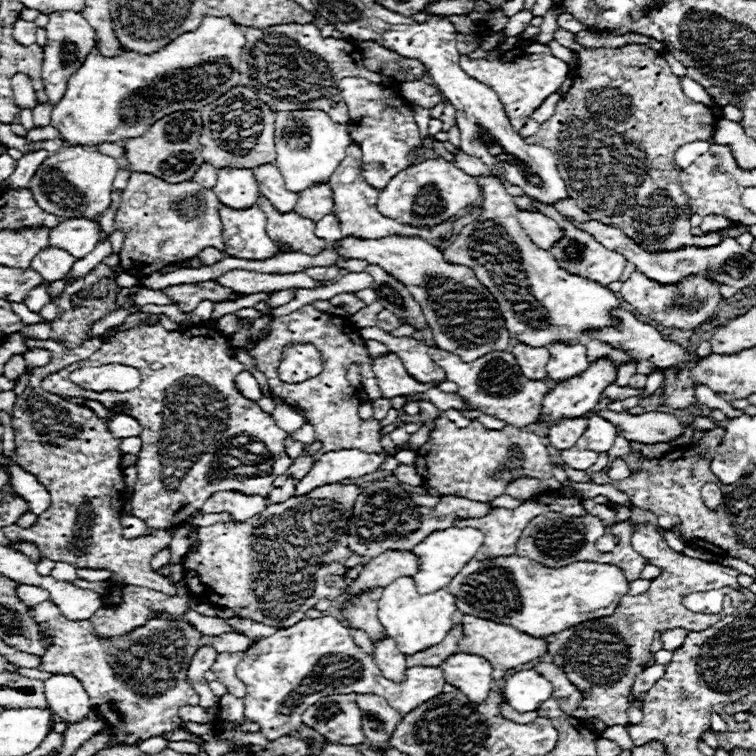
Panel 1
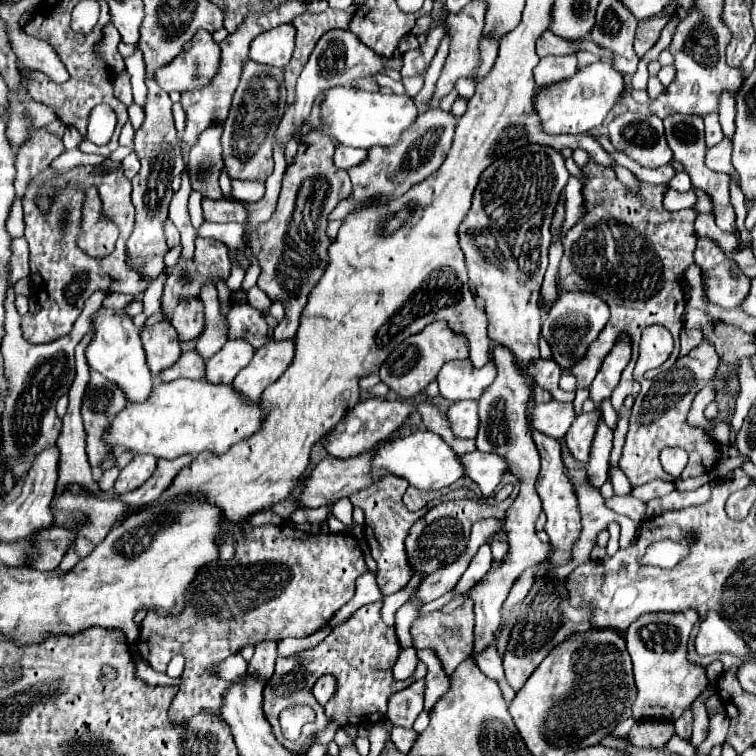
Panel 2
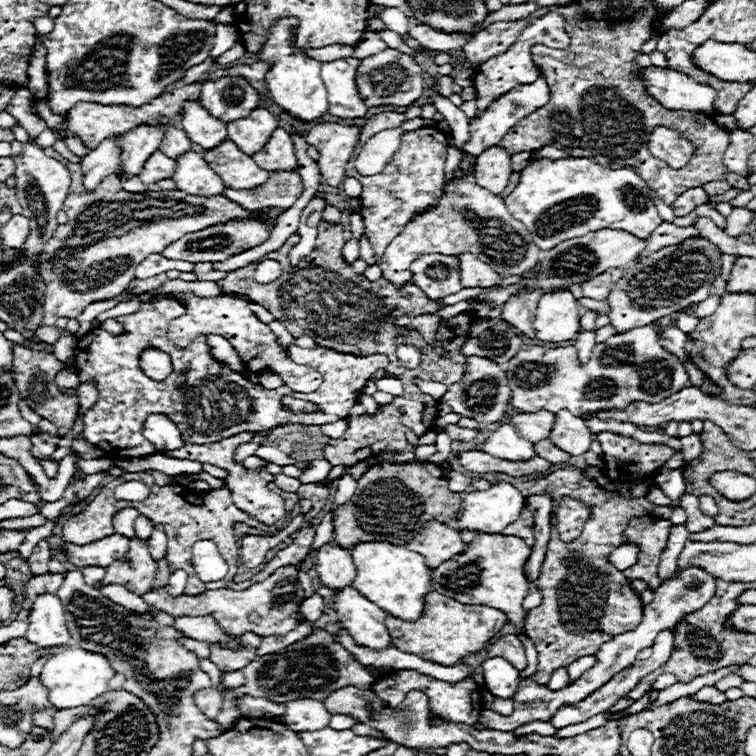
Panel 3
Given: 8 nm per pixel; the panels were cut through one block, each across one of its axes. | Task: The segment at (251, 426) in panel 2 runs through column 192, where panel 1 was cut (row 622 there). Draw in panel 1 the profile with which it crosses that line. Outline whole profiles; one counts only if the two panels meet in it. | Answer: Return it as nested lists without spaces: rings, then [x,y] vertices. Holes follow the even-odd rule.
[[[412,576],[396,578],[392,584],[384,586],[382,598],[378,600],[378,620],[382,622],[386,634],[394,638],[402,654],[416,654],[440,644],[444,636],[456,626],[458,616],[460,612],[454,604],[454,596],[446,588],[430,594],[418,594]]]

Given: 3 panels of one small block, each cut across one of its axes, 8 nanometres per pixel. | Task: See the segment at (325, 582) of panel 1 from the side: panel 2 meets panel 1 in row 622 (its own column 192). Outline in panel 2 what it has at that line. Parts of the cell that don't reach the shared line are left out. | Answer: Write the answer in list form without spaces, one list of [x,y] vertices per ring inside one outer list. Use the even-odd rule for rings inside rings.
[[[198,238],[194,260],[178,260],[178,264],[168,272],[168,280],[164,286],[162,306],[170,308],[178,302],[178,296],[198,296],[200,286],[204,282],[216,282],[218,278],[230,276],[230,258],[228,246],[210,240]]]

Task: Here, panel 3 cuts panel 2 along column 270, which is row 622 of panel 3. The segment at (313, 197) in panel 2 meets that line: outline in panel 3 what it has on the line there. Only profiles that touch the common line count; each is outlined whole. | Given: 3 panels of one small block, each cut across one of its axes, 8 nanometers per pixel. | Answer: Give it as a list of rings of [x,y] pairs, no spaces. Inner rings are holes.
[[[282,566],[266,580],[246,588],[246,590],[208,590],[198,596],[180,594],[174,598],[164,586],[152,588],[144,596],[144,602],[154,610],[168,612],[170,616],[212,616],[222,630],[232,638],[242,638],[246,632],[254,632],[258,636],[272,636],[272,634],[286,634],[300,624],[300,604],[304,602],[304,590],[298,582],[298,572],[294,566]]]

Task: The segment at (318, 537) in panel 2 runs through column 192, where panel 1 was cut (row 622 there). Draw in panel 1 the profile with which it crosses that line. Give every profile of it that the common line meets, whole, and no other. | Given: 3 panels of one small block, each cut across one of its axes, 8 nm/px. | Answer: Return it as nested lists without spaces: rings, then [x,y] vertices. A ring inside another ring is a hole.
[[[635,506],[630,511],[630,521],[635,527],[631,536],[631,546],[650,564],[660,566],[662,574],[652,580],[648,592],[640,596],[624,596],[612,616],[580,622],[578,626],[570,626],[558,634],[544,636],[546,656],[566,672],[566,676],[570,678],[570,682],[574,682],[574,686],[578,686],[578,690],[582,690],[582,702],[578,704],[578,710],[572,716],[584,718],[584,720],[600,718],[606,726],[630,724],[626,710],[630,706],[632,684],[636,676],[644,670],[642,660],[648,658],[650,654],[648,648],[656,632],[664,632],[668,628],[706,630],[708,626],[722,620],[724,614],[704,616],[704,614],[686,610],[682,606],[684,594],[706,592],[722,586],[736,586],[738,590],[736,570],[674,552],[658,536],[654,526],[658,521],[655,514]],[[590,628],[596,628],[596,630],[590,630]]]

